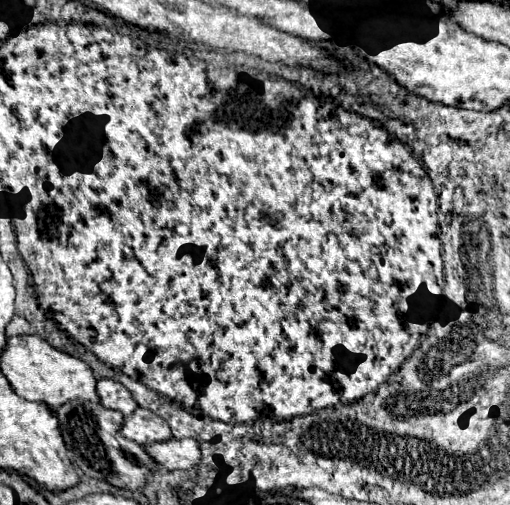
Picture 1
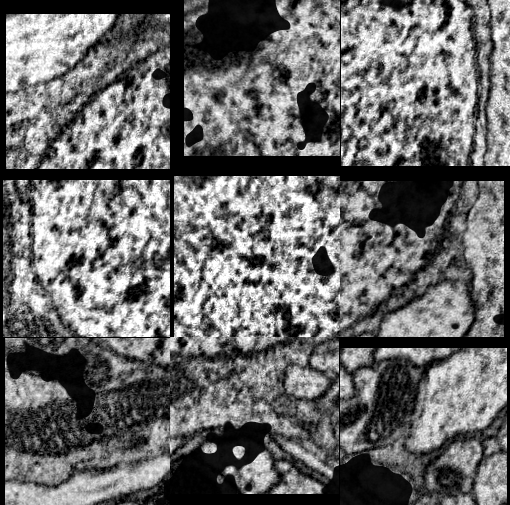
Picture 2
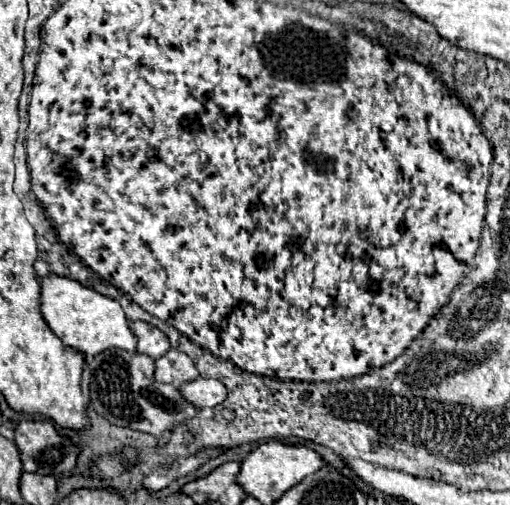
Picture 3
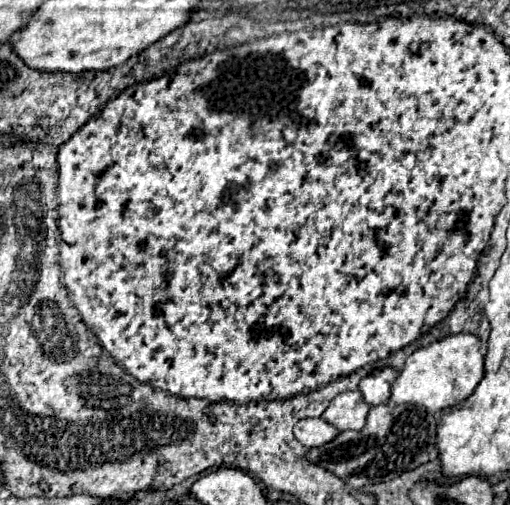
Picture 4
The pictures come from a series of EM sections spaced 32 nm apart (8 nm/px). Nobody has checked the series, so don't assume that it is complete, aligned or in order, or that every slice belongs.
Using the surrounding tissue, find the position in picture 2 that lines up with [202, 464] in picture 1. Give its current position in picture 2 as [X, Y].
[285, 392]

